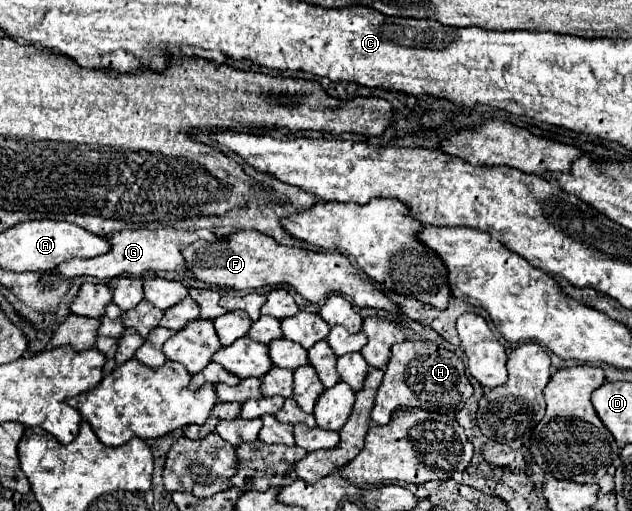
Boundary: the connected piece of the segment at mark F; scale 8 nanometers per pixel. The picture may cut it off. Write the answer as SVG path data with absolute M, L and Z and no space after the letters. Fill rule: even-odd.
M237 231L219 241L195 241L187 249L183 249L189 271L209 285L231 287L231 289L259 289L265 285L287 285L293 287L301 297L311 303L321 301L321 297L339 293L347 297L357 307L369 307L383 311L387 315L401 313L399 305L387 299L381 291L373 287L373 283L363 281L357 273L353 273L353 265L341 253L315 253L301 247L279 245L273 237L257 233L257 231Z

